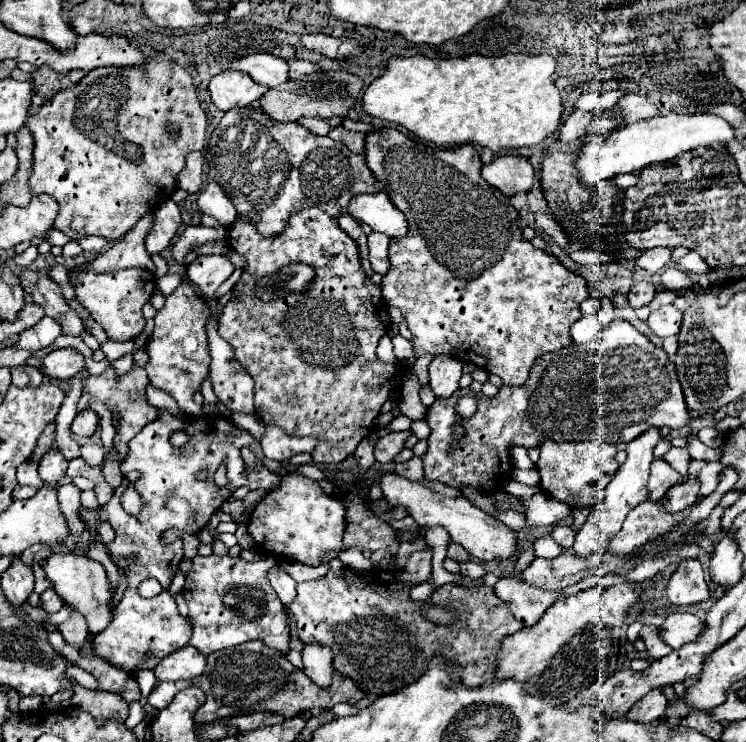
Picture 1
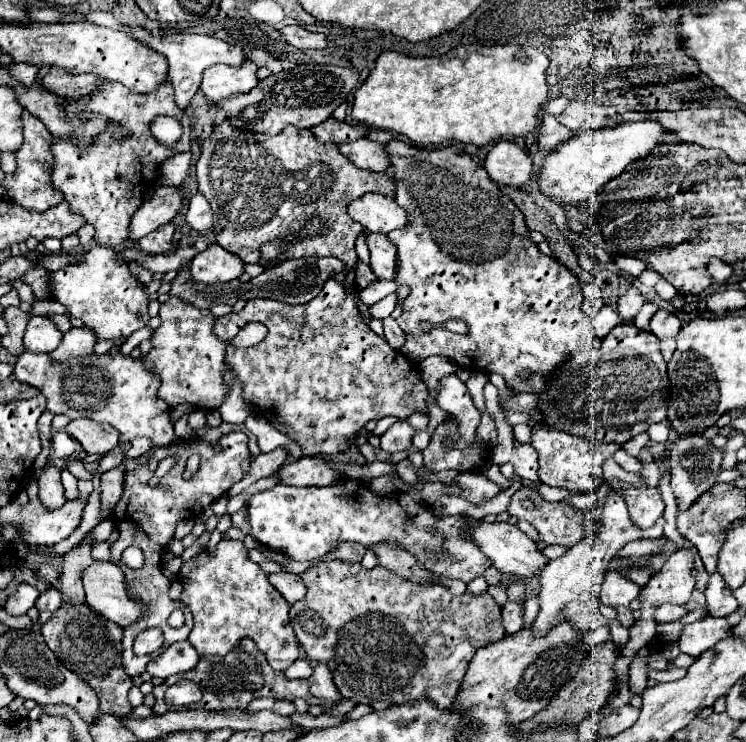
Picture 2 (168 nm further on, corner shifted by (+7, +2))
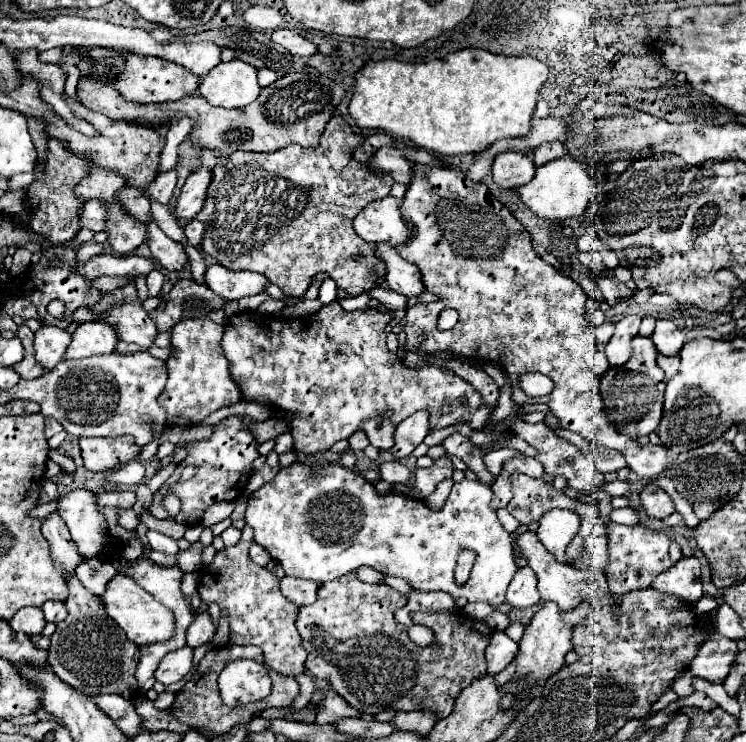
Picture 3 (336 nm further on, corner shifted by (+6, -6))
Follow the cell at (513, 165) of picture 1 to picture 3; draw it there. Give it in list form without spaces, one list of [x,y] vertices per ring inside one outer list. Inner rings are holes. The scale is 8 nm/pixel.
[[[502,152],[492,162],[494,182],[500,188],[520,188],[534,178],[536,166],[530,156],[522,152]]]

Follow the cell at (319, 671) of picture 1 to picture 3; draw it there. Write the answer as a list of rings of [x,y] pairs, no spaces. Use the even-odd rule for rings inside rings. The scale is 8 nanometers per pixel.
[[[326,686],[322,692],[324,692],[324,698],[316,704],[316,722],[318,724],[332,724],[340,718],[358,718],[360,716],[360,712],[352,708],[342,696],[338,696],[334,688]]]

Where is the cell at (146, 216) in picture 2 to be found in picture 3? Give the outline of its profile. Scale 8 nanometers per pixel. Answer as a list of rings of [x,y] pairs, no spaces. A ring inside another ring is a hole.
[[[200,168],[188,176],[176,200],[176,206],[172,208],[172,216],[176,220],[192,220],[200,212],[204,198],[206,198],[206,188],[210,184],[210,178],[212,178],[210,168]]]

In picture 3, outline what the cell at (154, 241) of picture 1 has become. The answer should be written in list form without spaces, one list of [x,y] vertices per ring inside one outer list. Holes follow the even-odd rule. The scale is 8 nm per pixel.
[[[150,220],[147,225],[146,244],[152,252],[152,256],[166,268],[166,270],[182,270],[182,266],[188,262],[182,244],[168,238],[156,224],[156,220]]]

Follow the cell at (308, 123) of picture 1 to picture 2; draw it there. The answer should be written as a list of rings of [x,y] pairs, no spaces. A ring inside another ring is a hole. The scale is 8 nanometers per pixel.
[[[329,118],[323,124],[319,124],[317,128],[311,128],[311,132],[315,132],[321,142],[343,144],[343,142],[353,142],[353,140],[359,140],[359,138],[367,136],[369,128],[363,126],[363,124],[351,126],[347,122],[339,122],[335,118]]]

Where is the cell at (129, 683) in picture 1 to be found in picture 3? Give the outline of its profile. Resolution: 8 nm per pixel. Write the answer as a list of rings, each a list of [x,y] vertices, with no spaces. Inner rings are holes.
[[[70,572],[66,580],[70,588],[70,596],[64,602],[68,608],[68,616],[66,620],[62,620],[62,624],[56,624],[56,632],[50,636],[52,640],[48,650],[50,668],[58,674],[60,680],[64,680],[66,684],[80,692],[86,692],[88,696],[118,694],[132,700],[138,690],[134,672],[138,666],[140,648],[126,638],[126,634],[118,628],[118,624],[114,624],[112,618],[108,618],[100,598],[90,594],[82,586],[76,572]]]

